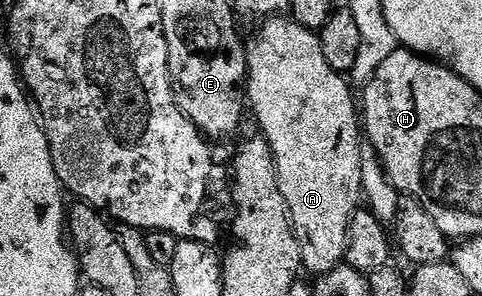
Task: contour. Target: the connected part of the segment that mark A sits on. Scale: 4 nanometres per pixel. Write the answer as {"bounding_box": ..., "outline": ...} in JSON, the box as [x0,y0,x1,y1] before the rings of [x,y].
{"bounding_box":[245,16,364,276],"outline":[[[272,16],[262,23],[263,26],[255,34],[251,47],[245,50],[245,98],[249,103],[249,110],[255,113],[259,121],[261,137],[269,144],[269,148],[275,157],[275,171],[281,188],[281,196],[285,196],[285,204],[289,208],[291,223],[295,229],[295,235],[301,248],[303,257],[303,270],[306,273],[322,276],[331,270],[337,269],[347,257],[347,237],[349,236],[349,224],[355,211],[360,209],[363,198],[363,181],[361,180],[361,148],[364,139],[361,137],[361,110],[357,105],[357,98],[351,95],[352,83],[344,75],[329,68],[329,60],[325,60],[325,48],[321,48],[321,40],[318,33],[301,24],[297,24],[287,16]]]}

